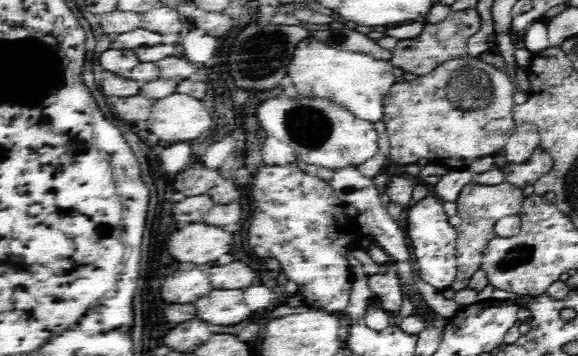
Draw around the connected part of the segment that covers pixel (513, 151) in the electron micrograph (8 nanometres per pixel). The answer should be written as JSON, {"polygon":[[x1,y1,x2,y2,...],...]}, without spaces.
{"polygon":[[532,124,516,126,506,144,506,162,512,166,520,166,534,156,534,148,538,148,538,130]]}

